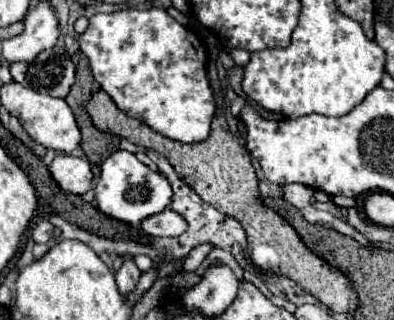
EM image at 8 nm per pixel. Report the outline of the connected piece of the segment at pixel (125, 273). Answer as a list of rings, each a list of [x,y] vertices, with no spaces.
[[[125,258],[121,270],[115,274],[115,280],[117,280],[119,292],[121,292],[123,296],[129,296],[129,294],[137,288],[139,278],[141,278],[141,270],[133,264],[131,258]]]

